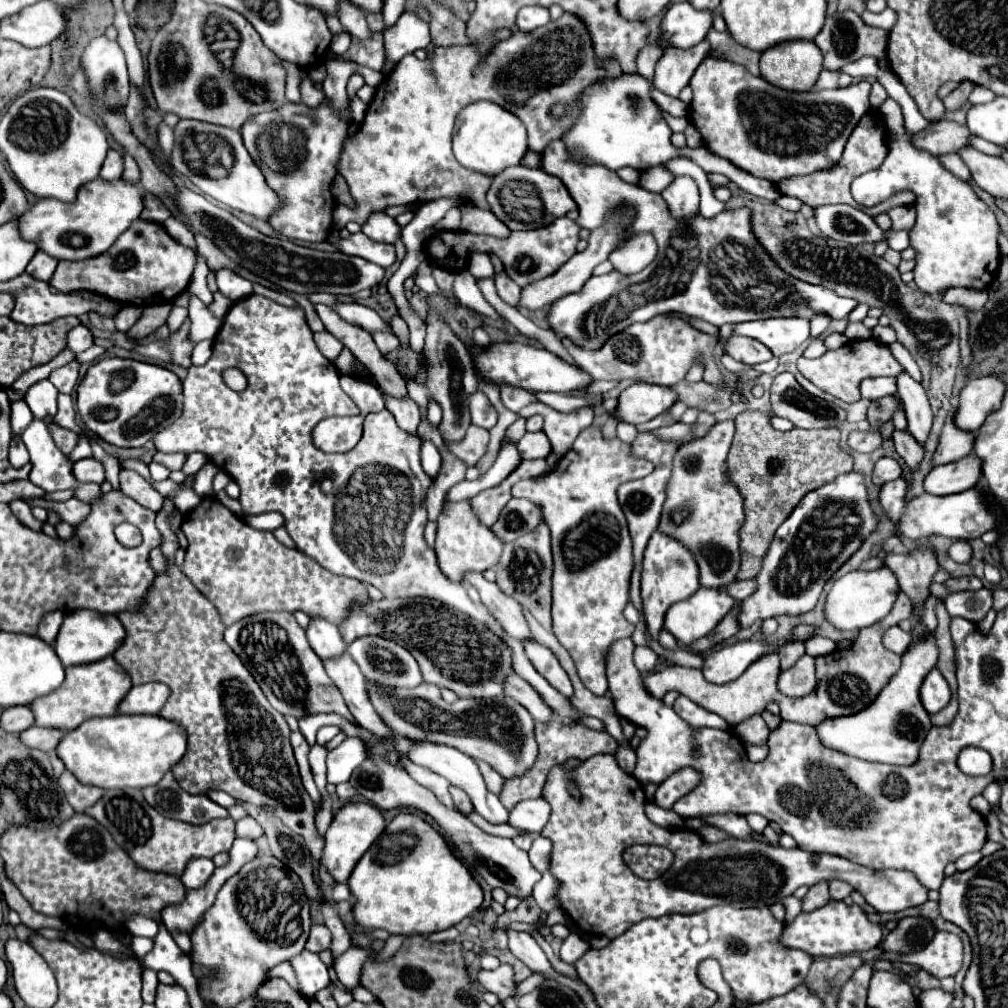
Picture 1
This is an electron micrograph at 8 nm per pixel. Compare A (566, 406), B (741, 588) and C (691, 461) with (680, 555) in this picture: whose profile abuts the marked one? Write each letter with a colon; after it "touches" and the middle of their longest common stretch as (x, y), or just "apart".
A: apart
B: apart
C: touches (686, 548)

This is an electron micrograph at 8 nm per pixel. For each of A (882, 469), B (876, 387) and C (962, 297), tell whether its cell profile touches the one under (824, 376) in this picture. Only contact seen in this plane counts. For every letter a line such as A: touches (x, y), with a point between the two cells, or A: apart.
A: apart
B: touches (872, 377)
C: apart

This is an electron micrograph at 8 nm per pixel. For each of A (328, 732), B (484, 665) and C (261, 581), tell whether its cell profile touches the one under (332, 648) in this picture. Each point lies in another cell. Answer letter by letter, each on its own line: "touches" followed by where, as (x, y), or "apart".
A: apart
B: touches (342, 636)
C: touches (324, 620)

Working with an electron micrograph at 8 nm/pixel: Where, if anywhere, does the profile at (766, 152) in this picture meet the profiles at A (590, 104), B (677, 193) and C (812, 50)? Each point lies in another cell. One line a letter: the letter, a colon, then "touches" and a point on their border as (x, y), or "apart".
A: touches (735, 166)
B: apart
C: touches (780, 87)

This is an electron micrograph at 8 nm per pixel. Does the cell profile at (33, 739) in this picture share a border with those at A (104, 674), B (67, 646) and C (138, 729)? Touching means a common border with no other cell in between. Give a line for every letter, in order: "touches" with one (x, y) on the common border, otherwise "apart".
A: touches (49, 727)
B: apart
C: touches (59, 742)

